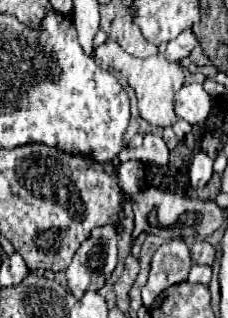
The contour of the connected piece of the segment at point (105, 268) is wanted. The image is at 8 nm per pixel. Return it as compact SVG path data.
M113 222L93 228L89 238L83 240L73 262L65 270L69 290L75 296L87 290L99 290L105 284L117 264L117 240L119 232Z

